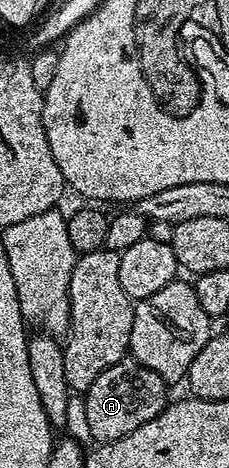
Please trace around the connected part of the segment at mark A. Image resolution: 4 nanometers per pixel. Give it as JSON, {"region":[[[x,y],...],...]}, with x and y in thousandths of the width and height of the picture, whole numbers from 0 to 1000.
{"region":[[[546,765],[476,791],[424,799],[424,816],[389,825],[362,846],[371,885],[389,891],[389,927],[419,951],[472,949],[511,936],[546,936],[546,927],[581,927],[598,910],[633,910],[738,861],[738,825],[699,803],[668,799],[616,774]]]}

